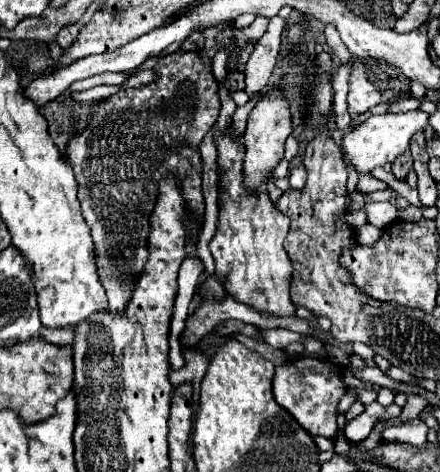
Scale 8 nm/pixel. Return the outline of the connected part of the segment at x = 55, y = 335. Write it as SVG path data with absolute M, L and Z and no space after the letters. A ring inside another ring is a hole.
M42 326L39 330L39 336L44 340L57 345L70 345L74 341L74 329L67 327L64 329L50 329Z

